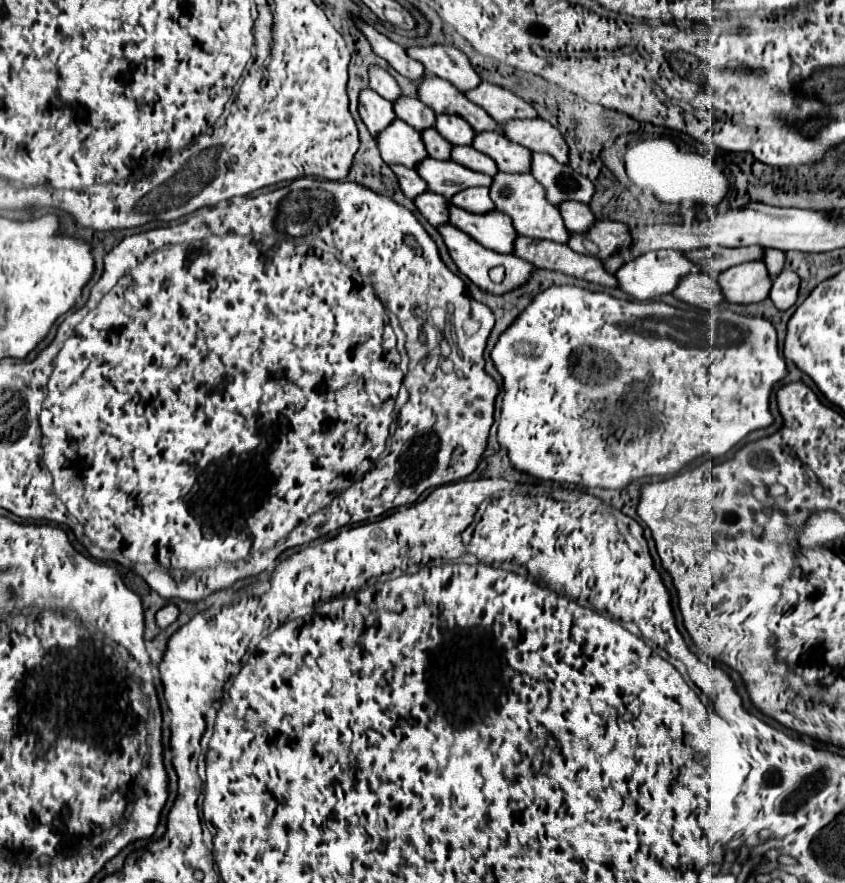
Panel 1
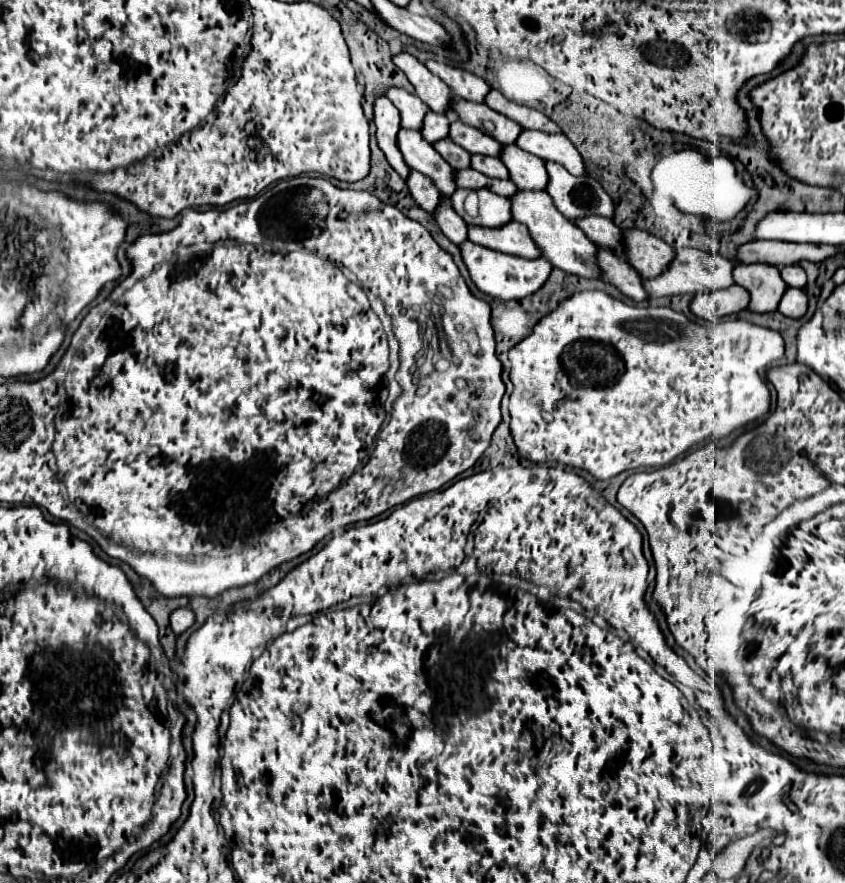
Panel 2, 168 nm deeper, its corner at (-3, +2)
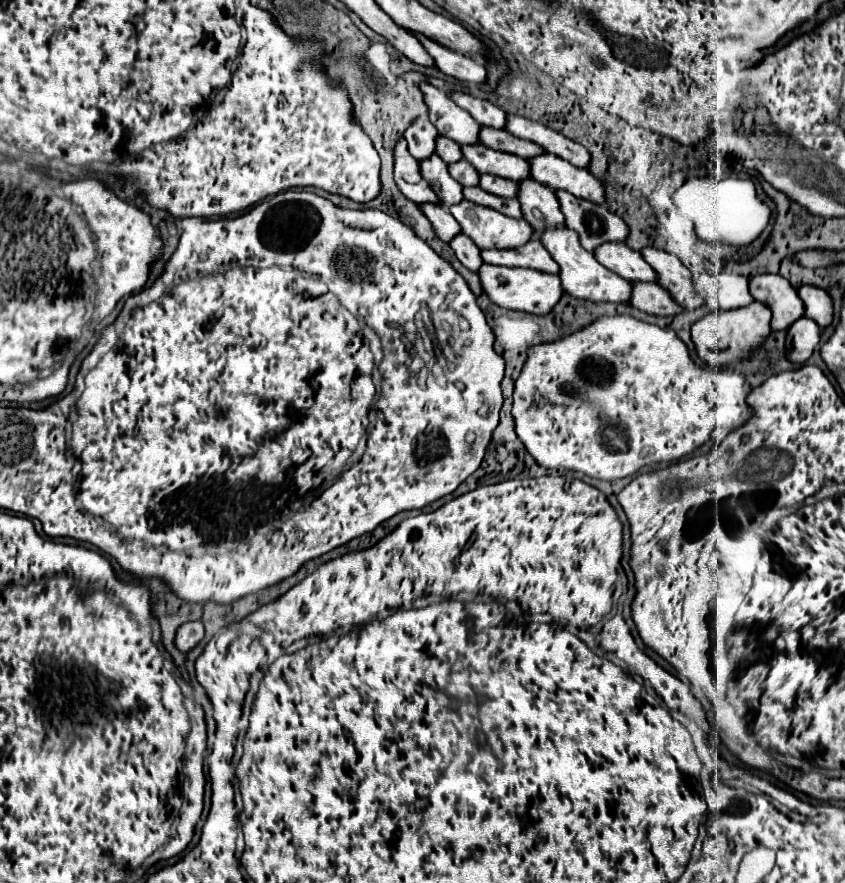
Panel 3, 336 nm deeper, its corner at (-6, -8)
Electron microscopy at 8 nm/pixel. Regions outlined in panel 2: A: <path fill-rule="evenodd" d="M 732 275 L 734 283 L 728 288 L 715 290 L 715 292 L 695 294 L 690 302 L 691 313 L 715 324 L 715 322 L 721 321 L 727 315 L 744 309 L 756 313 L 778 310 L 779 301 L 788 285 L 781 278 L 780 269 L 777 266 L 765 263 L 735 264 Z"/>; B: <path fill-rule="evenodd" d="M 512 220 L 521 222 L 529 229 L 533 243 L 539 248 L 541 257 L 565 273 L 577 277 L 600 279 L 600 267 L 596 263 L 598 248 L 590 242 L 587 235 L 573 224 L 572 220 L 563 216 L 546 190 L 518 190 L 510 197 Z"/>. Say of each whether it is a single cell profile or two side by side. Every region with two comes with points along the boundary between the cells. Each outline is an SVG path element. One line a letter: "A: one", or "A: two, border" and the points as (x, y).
A: two, border (733, 283), (740, 285), (748, 294), (748, 308)
B: one

